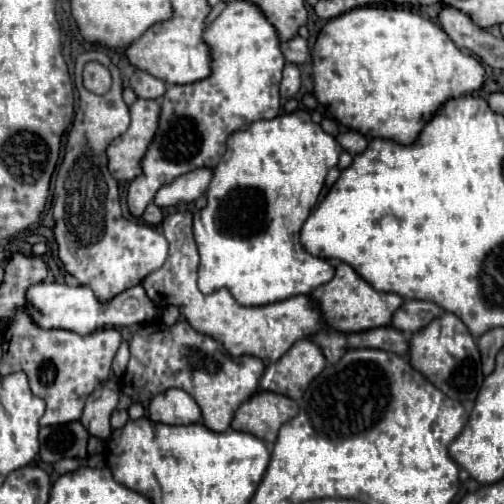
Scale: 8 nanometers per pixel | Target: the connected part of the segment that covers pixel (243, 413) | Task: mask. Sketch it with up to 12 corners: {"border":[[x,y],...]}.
{"border":[[257,391],[237,409],[231,427],[273,445],[299,407]]}

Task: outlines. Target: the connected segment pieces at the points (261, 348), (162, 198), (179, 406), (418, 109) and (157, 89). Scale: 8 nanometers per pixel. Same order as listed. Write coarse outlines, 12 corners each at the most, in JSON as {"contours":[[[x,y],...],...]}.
{"contours":[[[189,211],[165,217],[165,265],[143,279],[233,357],[275,363],[329,331],[309,295],[239,305],[197,289]],[[193,169],[161,187],[159,207],[197,201],[213,181],[213,169]],[[183,389],[151,399],[149,419],[167,425],[201,421],[201,409]],[[398,7],[331,19],[315,97],[411,145],[485,69]],[[135,71],[131,87],[137,97],[161,99],[165,83],[145,71]]]}

